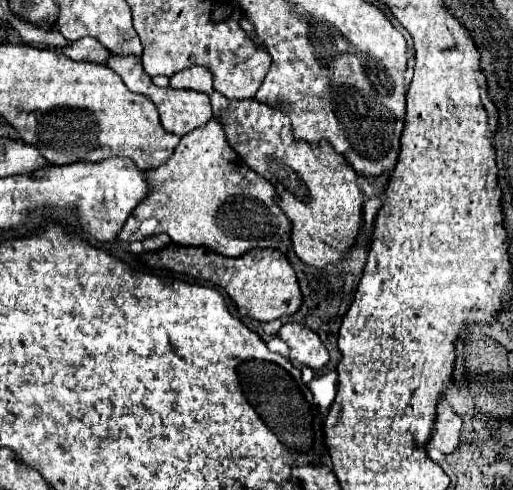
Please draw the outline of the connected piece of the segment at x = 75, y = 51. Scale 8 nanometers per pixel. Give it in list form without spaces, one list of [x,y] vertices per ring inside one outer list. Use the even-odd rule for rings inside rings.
[[[81,38],[75,44],[63,48],[63,54],[67,54],[73,60],[105,64],[109,50],[105,46],[99,46],[99,42],[95,42],[95,38]]]

